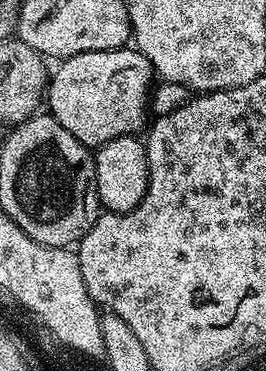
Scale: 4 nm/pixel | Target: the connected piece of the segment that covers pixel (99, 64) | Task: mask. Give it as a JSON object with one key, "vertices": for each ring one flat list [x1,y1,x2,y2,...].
{"vertices":[[135,47,83,52,61,59,47,81,46,108,78,142,97,149,119,136,139,133,150,112,150,89,154,84,152,64]]}

